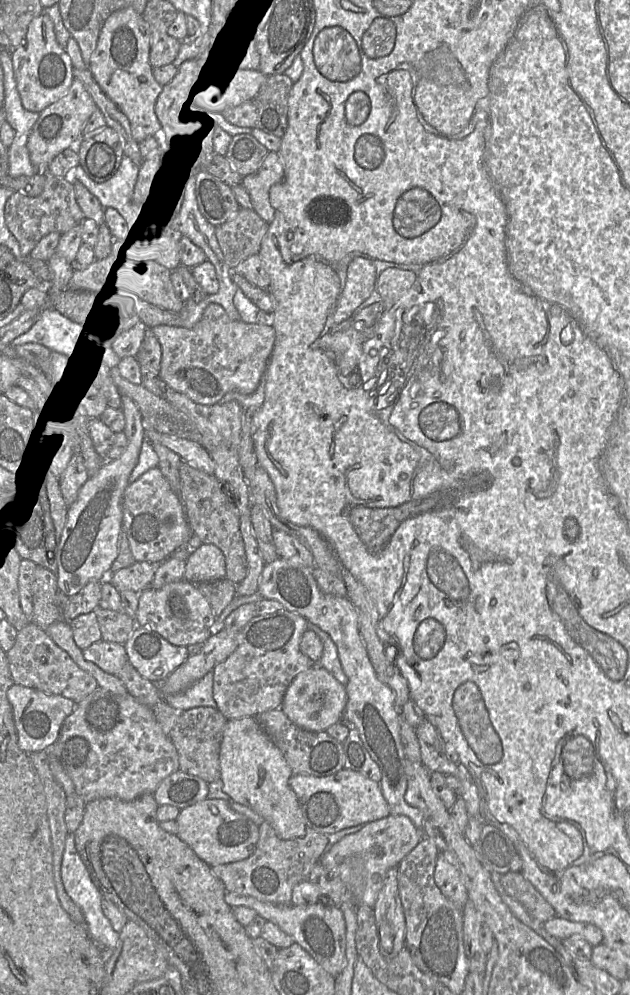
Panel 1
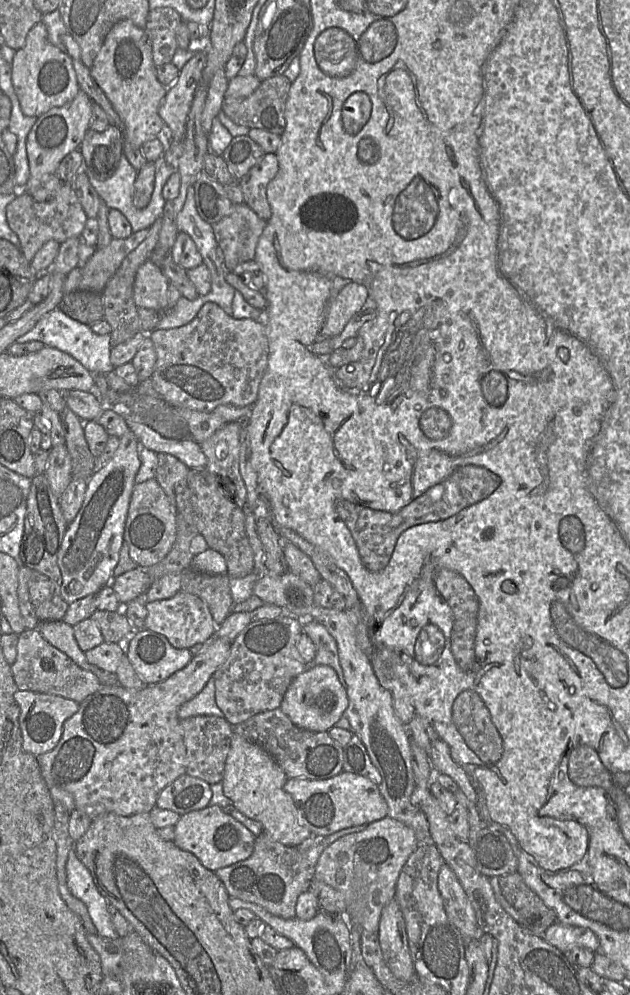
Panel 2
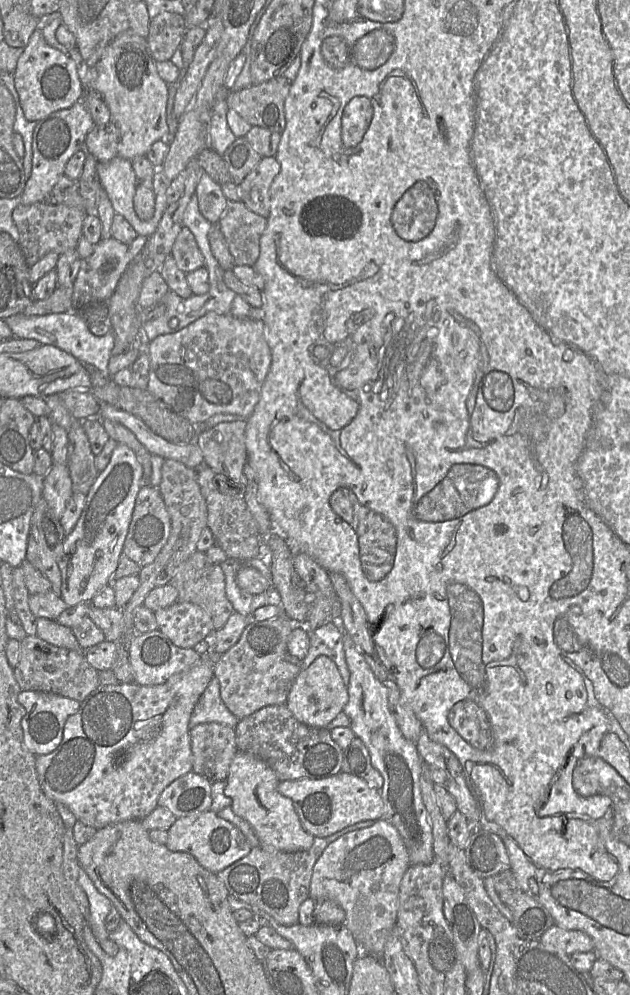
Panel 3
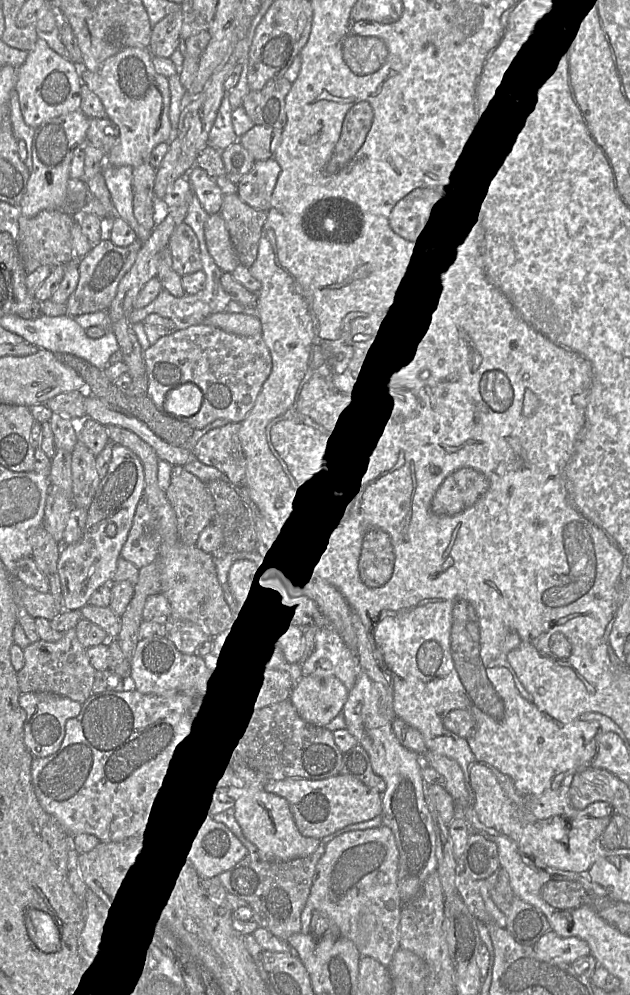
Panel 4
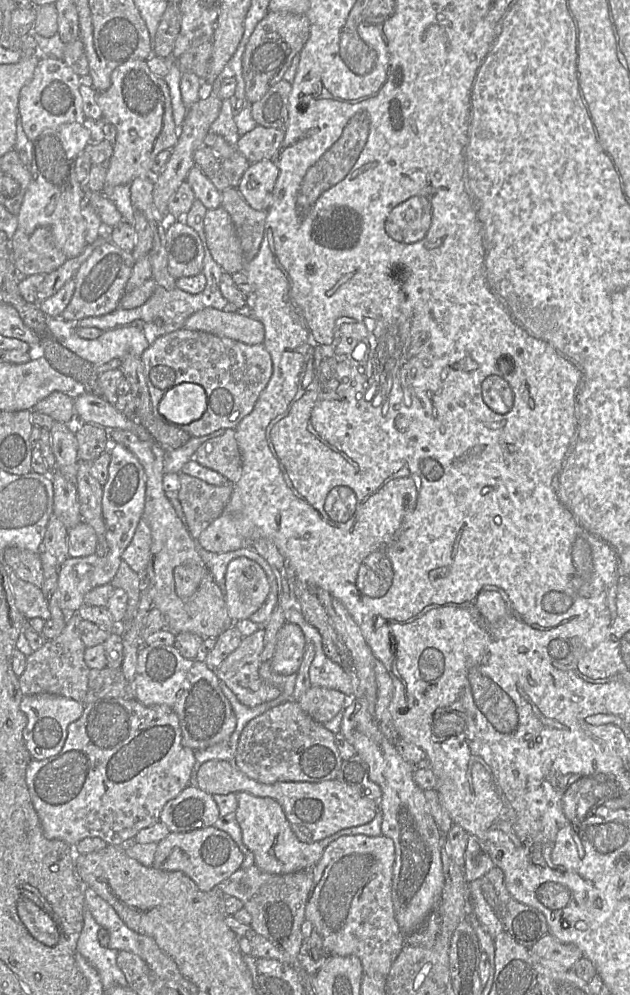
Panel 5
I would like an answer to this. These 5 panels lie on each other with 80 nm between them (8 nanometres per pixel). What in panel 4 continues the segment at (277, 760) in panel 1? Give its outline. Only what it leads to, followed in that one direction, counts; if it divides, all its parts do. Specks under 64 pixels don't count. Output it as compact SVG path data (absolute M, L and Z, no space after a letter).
M238 762L237 780L229 792L234 798L235 818L244 836L257 847L259 856L267 861L287 861L313 854L320 839L303 836L297 829L290 805L286 799L265 790L269 780L251 768L241 768Z

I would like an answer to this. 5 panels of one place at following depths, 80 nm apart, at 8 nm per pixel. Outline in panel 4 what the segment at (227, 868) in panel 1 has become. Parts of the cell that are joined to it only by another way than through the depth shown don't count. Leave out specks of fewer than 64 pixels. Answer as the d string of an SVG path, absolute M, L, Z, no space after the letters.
M321 842L316 851L304 858L287 861L267 861L259 854L250 853L231 869L217 877L228 894L247 903L253 911L253 920L281 940L301 932L301 913L308 901L315 869L326 849Z

